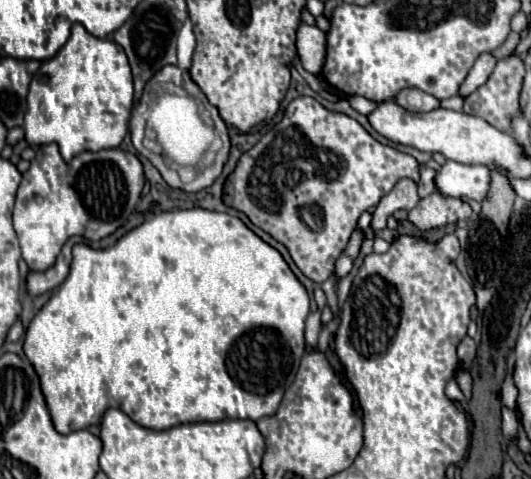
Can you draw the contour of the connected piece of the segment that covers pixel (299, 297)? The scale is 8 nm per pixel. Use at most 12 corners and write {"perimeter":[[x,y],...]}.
{"perimeter":[[236,216],[76,244],[56,432],[272,416],[324,292]]}

